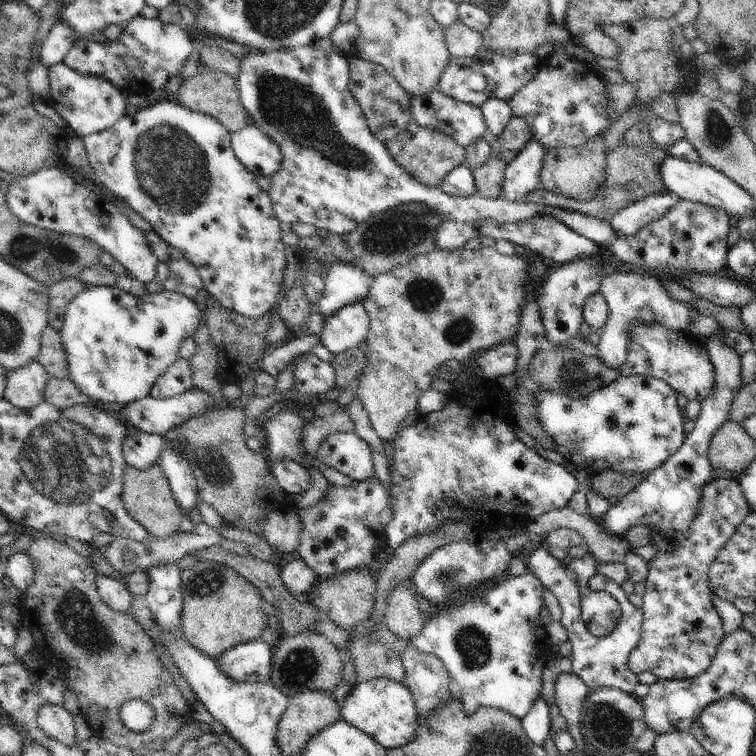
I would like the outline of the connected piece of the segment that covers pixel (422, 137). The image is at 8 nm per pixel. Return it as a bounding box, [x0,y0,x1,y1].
[385,119,466,187]

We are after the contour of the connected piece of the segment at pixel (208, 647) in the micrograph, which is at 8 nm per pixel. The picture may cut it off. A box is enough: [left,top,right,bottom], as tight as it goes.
[180,559,268,659]

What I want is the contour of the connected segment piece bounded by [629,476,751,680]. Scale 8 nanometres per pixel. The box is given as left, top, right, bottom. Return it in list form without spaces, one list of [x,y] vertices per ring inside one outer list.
[[[737,476],[715,478],[702,488],[700,512],[694,516],[694,522],[688,530],[674,534],[672,538],[660,538],[672,545],[667,552],[657,550],[656,556],[648,560],[648,576],[644,583],[646,590],[643,600],[643,631],[638,648],[630,654],[629,666],[634,674],[654,672],[659,679],[684,680],[700,676],[710,668],[717,646],[724,638],[722,620],[712,602],[709,568],[720,549],[730,540],[739,524],[750,514],[751,506],[747,503]]]

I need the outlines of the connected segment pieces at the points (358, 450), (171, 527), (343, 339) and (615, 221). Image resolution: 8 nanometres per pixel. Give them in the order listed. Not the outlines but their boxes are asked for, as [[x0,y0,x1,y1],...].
[[316,433,375,482],[122,463,182,539],[320,302,369,355],[609,191,680,238]]

